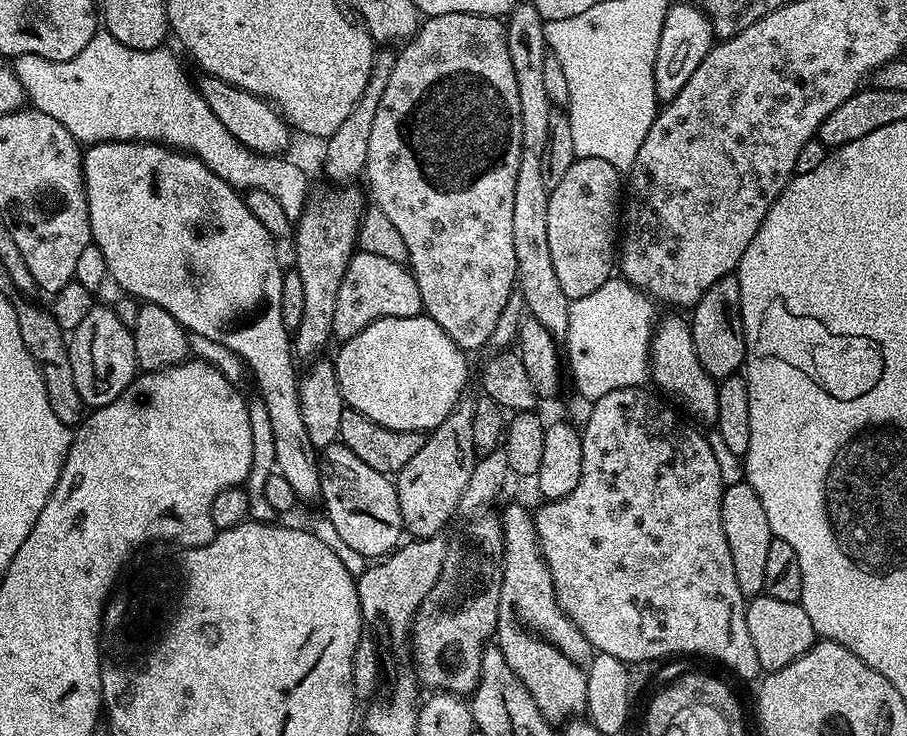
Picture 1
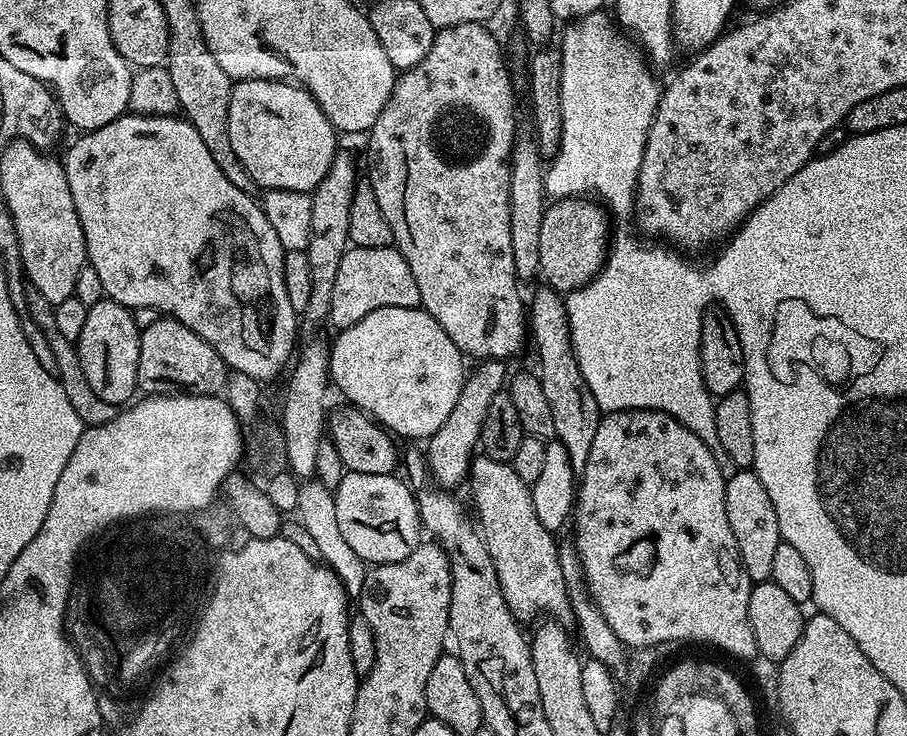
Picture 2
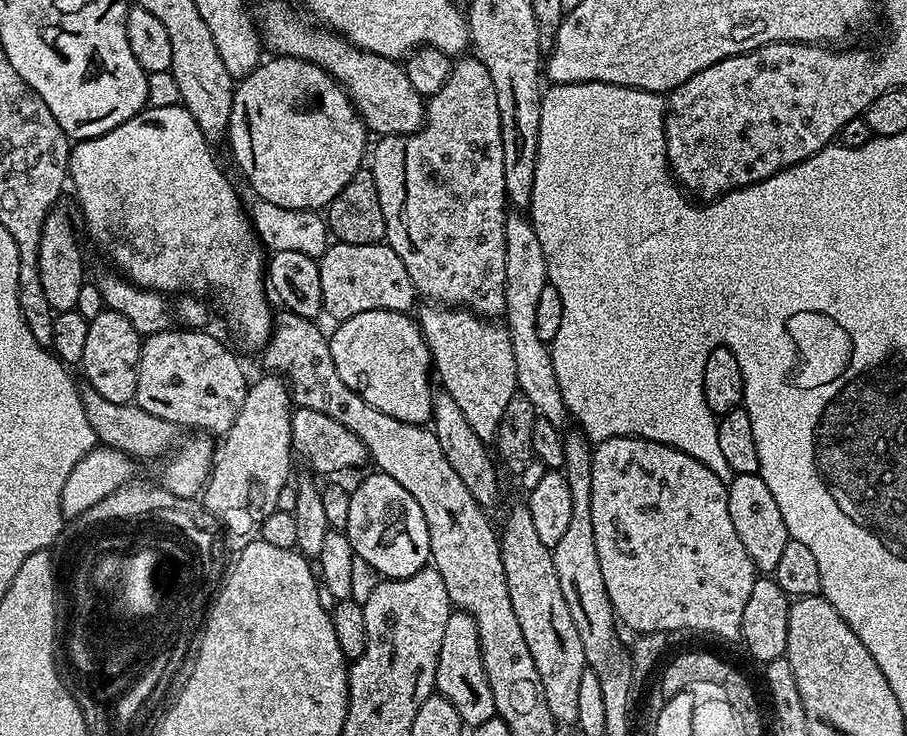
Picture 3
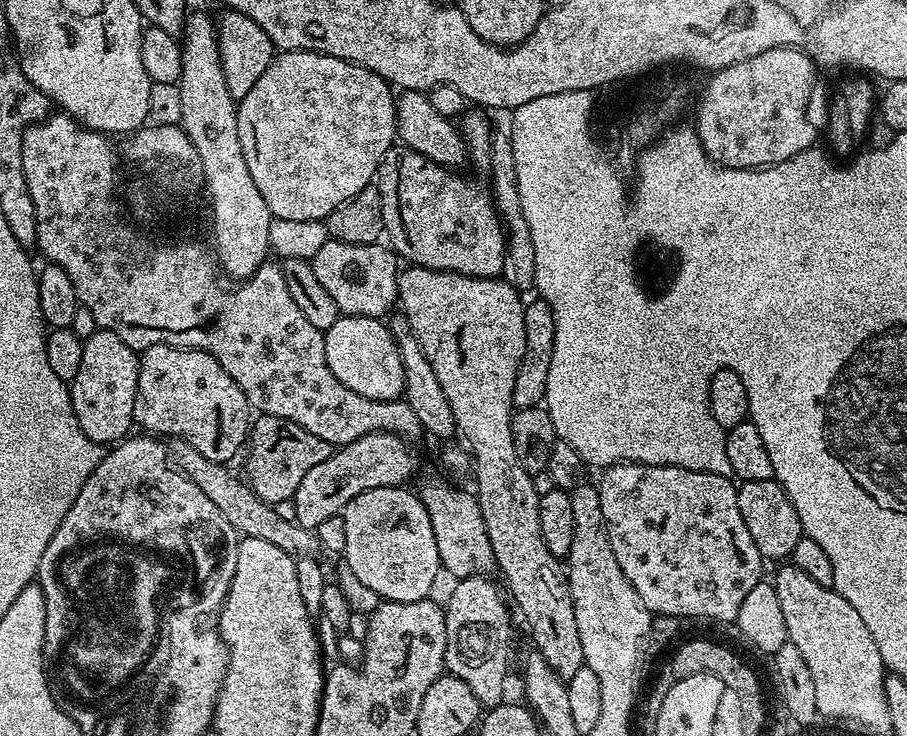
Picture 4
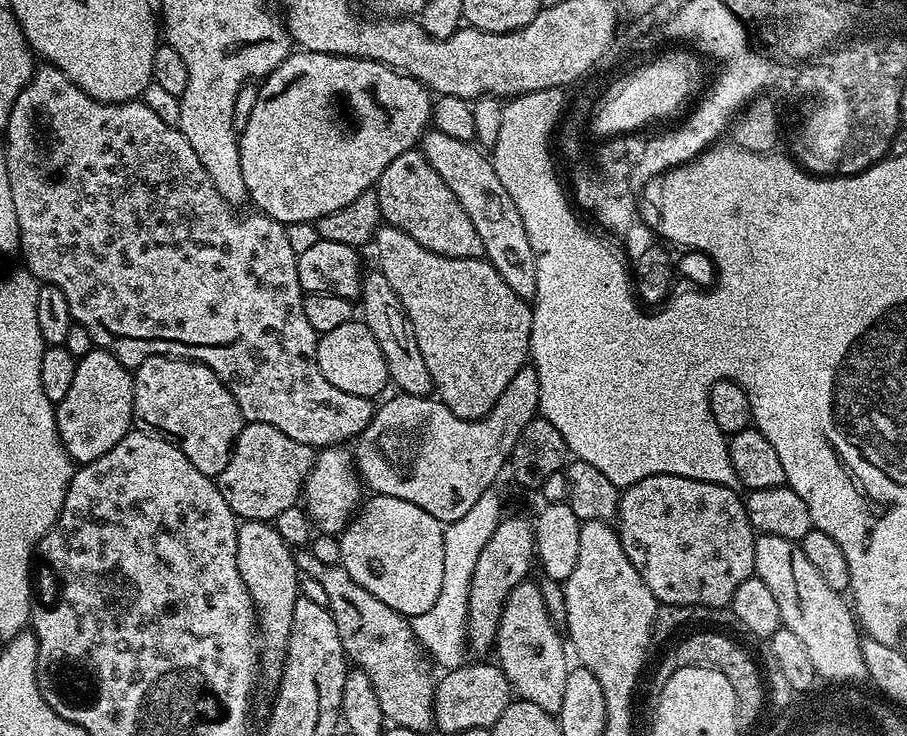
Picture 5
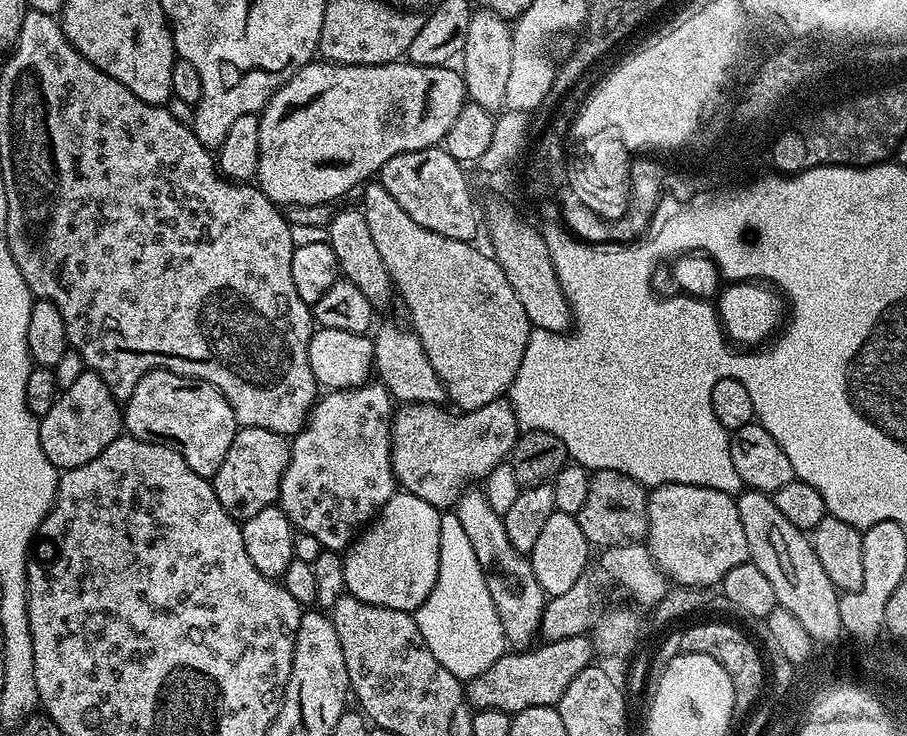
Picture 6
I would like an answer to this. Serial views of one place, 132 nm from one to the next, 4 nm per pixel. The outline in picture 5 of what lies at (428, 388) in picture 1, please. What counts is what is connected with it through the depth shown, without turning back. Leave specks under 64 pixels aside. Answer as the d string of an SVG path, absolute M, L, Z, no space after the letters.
M354 318L335 330L323 333L316 341L316 361L322 374L326 374L326 382L330 382L330 386L338 386L338 390L346 390L346 394L376 398L384 387L389 387L382 346L378 346L378 341L374 339L374 334L370 334L363 319Z

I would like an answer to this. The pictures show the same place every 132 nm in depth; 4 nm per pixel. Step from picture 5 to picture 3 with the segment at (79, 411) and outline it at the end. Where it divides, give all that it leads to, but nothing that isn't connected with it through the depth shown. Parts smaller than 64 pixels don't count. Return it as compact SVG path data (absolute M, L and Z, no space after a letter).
M107 310L98 314L98 318L88 322L88 329L86 330L86 350L80 359L82 369L84 368L83 379L91 388L98 390L98 394L102 394L102 398L106 398L109 402L133 403L136 399L136 367L140 361L141 343L142 337L134 330L134 326L130 326L130 318L122 318L122 314Z

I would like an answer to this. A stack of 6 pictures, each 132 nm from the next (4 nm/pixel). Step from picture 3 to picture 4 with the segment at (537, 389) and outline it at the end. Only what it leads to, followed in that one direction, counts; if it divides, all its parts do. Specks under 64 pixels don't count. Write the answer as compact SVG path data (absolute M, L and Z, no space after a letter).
M493 133L488 174L490 174L492 180L492 184L490 183L490 191L493 204L507 234L505 239L504 271L502 276L512 288L524 292L527 287L530 288L535 283L536 279L536 275L534 274L534 244L533 238L530 235L530 226L527 225L525 214L522 212L521 198L518 197L513 146L511 137L507 133Z

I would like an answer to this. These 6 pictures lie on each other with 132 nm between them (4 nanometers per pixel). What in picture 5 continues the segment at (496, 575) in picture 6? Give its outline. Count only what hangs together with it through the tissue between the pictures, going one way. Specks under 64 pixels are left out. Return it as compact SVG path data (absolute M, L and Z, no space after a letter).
M525 582L514 586L514 590L510 590L510 594L505 598L498 622L494 656L497 656L495 659L498 667L506 674L512 684L513 693L519 699L534 702L534 706L542 706L542 710L558 714L562 710L562 697L566 690L570 667L569 653L562 636L560 641L560 636L556 633L557 621L553 620L546 610L540 584L532 583Z

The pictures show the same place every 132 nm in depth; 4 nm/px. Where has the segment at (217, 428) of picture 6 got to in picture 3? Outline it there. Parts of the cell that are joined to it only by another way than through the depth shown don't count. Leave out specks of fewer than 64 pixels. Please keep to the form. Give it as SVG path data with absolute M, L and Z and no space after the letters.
M172 326L167 332L143 337L134 402L148 413L180 425L181 429L220 438L234 426L234 418L238 418L238 410L246 402L250 380L244 377L239 358L210 333Z

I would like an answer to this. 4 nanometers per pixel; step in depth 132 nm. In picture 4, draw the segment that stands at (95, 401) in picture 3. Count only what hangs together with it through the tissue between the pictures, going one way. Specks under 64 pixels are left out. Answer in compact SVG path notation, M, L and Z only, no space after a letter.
M173 439L170 444L170 455L180 471L187 474L206 498L222 510L226 522L234 526L237 537L240 538L262 538L262 542L270 542L278 546L287 556L310 556L321 551L321 544L317 540L315 531L304 529L296 521L280 513L279 507L262 502L248 487L245 481L240 481L232 476L230 468L225 464L214 462L210 458L203 457L198 450L190 446L185 440Z

